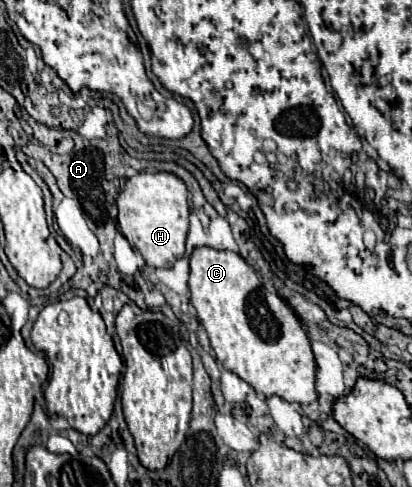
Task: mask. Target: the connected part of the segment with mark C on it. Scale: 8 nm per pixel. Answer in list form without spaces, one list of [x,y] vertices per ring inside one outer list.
[[[198,247],[190,257],[190,269],[190,303],[222,367],[242,377],[258,395],[278,395],[302,405],[314,403],[318,399],[316,361],[296,313],[262,285],[238,253]]]

